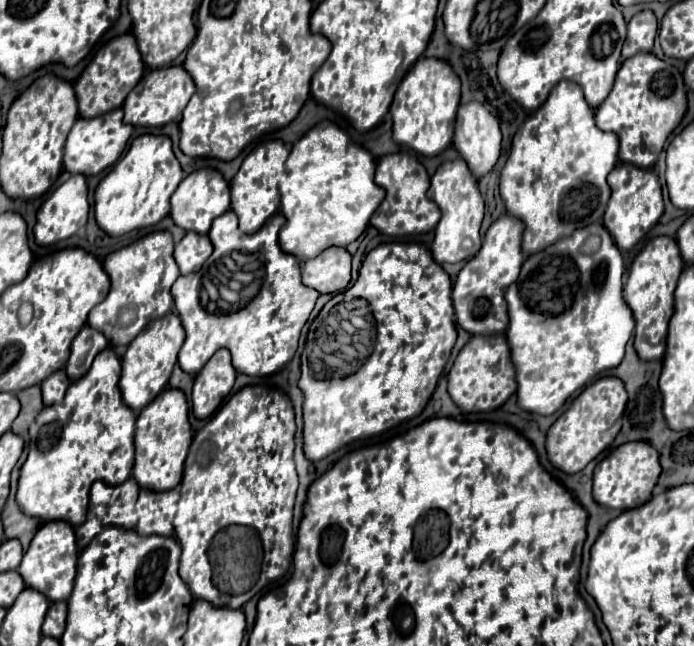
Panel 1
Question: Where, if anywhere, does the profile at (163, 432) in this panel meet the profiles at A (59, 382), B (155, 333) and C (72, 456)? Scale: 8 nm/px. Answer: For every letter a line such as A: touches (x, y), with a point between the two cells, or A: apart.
A: apart
B: touches (152, 400)
C: touches (134, 444)

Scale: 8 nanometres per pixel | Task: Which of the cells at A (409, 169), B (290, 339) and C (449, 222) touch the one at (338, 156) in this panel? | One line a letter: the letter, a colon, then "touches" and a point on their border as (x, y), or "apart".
A: touches (380, 187)
B: touches (278, 239)
C: apart

